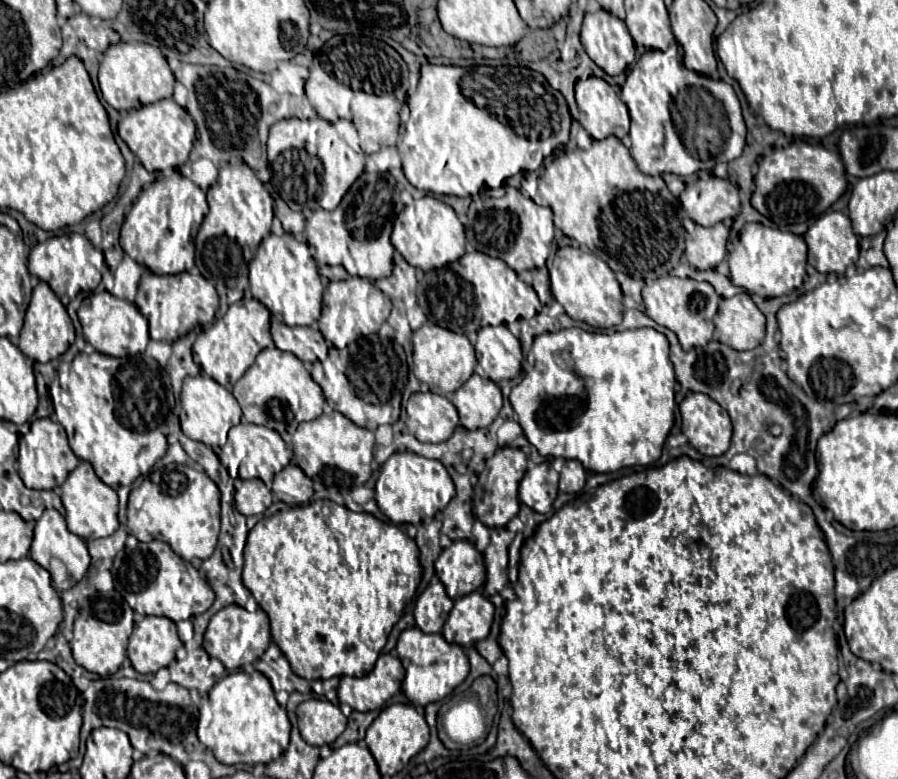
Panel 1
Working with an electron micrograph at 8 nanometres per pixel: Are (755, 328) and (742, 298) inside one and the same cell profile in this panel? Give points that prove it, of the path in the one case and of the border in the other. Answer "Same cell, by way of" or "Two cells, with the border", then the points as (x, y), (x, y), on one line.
Same cell, by way of (758, 322)

